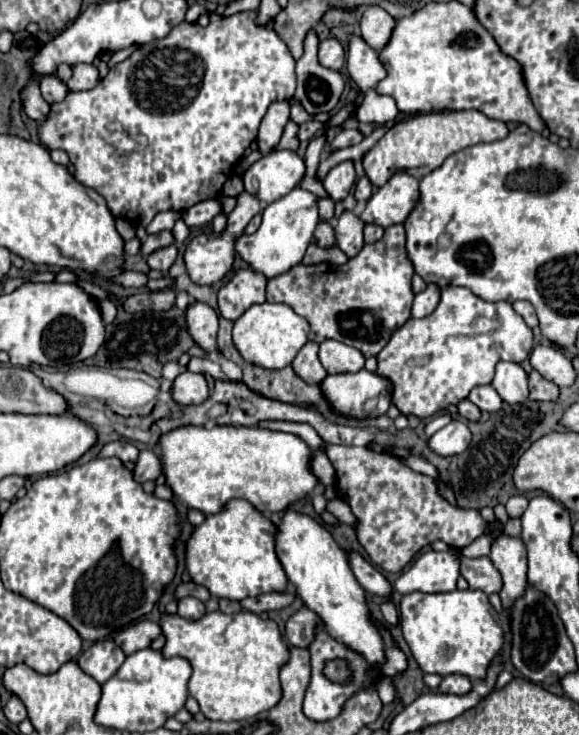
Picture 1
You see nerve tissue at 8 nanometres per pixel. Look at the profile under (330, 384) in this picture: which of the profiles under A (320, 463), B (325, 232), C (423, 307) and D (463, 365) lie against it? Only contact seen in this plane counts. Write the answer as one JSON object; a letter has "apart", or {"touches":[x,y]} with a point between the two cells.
{"A":"apart","B":"apart","C":"apart","D":{"touches":[390,382]}}

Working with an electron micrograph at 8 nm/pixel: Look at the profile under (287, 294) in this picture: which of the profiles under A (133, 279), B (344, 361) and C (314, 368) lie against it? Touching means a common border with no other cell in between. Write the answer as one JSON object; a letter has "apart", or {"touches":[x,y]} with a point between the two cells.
{"A":"apart","B":{"touches":[345,344]},"C":{"touches":[314,341]}}

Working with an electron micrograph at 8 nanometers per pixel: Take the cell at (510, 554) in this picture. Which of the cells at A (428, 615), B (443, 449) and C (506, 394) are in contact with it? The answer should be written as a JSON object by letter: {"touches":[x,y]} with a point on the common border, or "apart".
{"A":{"touches":[502,621]},"B":"apart","C":"apart"}

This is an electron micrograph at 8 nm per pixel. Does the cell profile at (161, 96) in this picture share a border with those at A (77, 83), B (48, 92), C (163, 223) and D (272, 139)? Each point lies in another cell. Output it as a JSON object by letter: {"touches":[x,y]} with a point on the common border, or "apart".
{"A":{"touches":[89,88]},"B":{"touches":[59,100]},"C":{"touches":[159,212]},"D":{"touches":[266,113]}}

